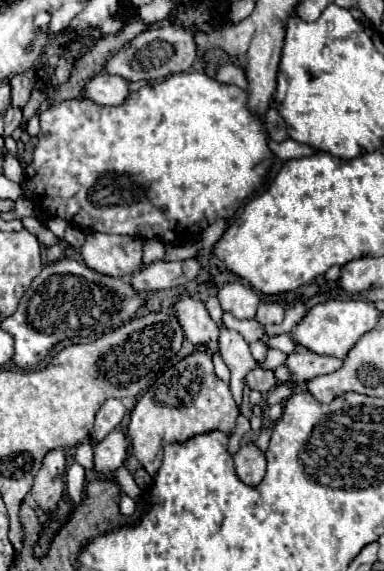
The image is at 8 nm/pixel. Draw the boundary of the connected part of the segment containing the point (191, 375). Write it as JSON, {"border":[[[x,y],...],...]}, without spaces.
{"border":[[[196,351],[194,355],[166,369],[162,377],[156,379],[154,385],[148,389],[148,393],[136,403],[128,425],[132,451],[144,465],[148,475],[156,477],[162,465],[164,445],[184,443],[196,435],[210,431],[222,431],[230,435],[236,429],[238,415],[240,411],[232,399],[228,385],[214,375],[210,355],[206,351]]]}

